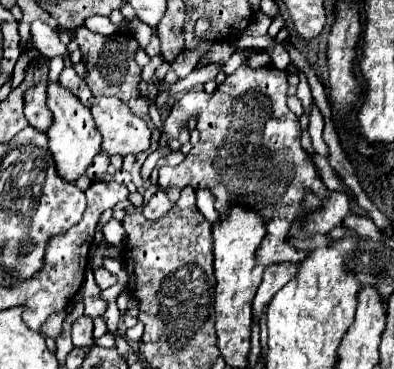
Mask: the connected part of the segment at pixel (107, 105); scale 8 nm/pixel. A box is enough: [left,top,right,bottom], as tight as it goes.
[92,96,150,156]

